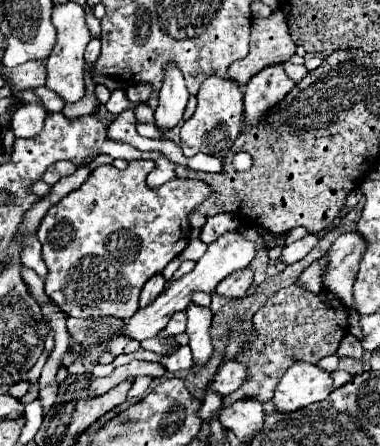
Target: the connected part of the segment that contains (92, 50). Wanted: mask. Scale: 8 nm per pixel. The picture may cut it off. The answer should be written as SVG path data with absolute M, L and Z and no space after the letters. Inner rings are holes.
M93 38L93 40L89 42L87 50L85 50L85 60L89 62L89 68L91 68L93 62L97 60L97 56L99 56L99 48L101 48L101 40L99 40L99 38Z

